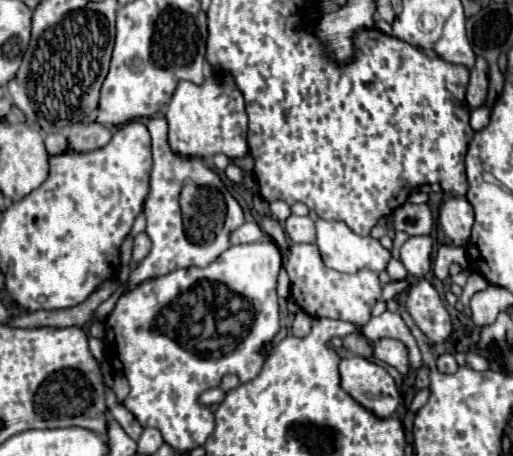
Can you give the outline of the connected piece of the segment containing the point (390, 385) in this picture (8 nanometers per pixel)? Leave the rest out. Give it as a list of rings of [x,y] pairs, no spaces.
[[[360,357],[340,361],[342,389],[356,403],[380,419],[388,419],[400,407],[400,391],[392,375],[378,363],[360,363]]]

